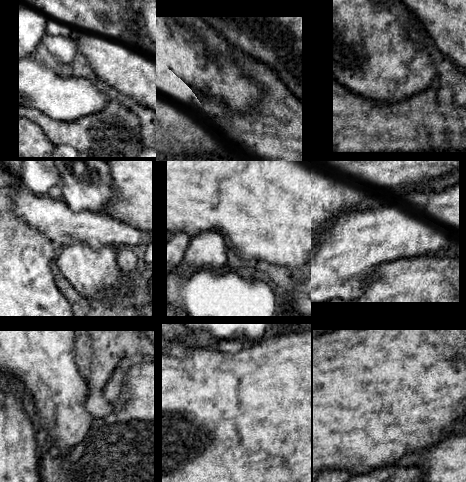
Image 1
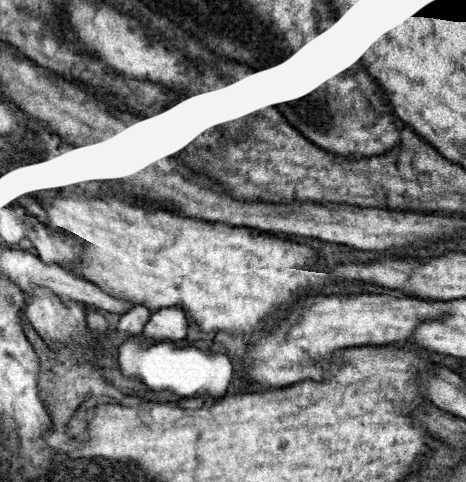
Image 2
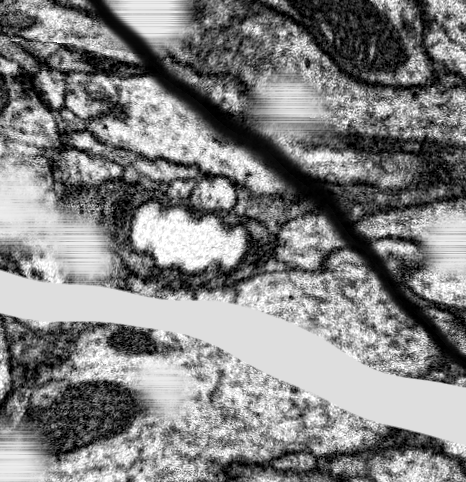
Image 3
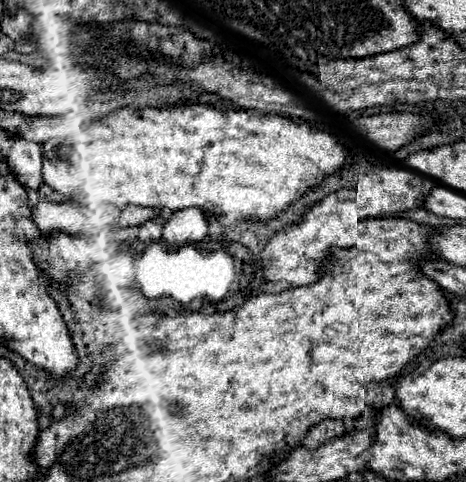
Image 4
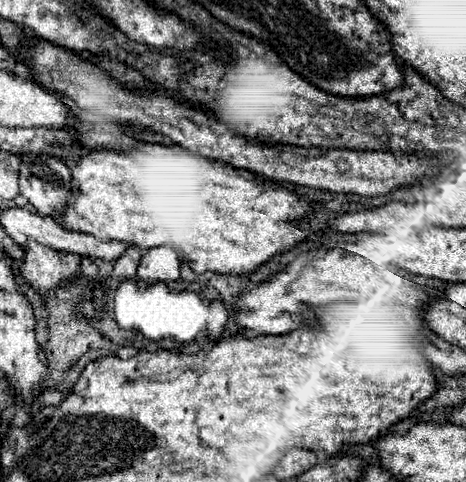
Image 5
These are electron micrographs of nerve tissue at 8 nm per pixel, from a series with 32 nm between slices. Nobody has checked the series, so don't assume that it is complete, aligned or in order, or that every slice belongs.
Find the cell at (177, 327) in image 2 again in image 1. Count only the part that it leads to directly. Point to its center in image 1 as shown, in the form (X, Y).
(207, 250)

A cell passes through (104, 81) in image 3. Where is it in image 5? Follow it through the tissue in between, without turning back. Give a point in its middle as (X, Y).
(46, 186)

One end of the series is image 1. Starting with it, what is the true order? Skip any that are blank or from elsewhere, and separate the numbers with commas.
1, 2, 5, 4, 3

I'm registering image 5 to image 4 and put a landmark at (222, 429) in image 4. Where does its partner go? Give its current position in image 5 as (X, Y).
(186, 465)

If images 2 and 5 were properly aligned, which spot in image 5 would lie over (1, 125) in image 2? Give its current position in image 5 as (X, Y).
(42, 114)

